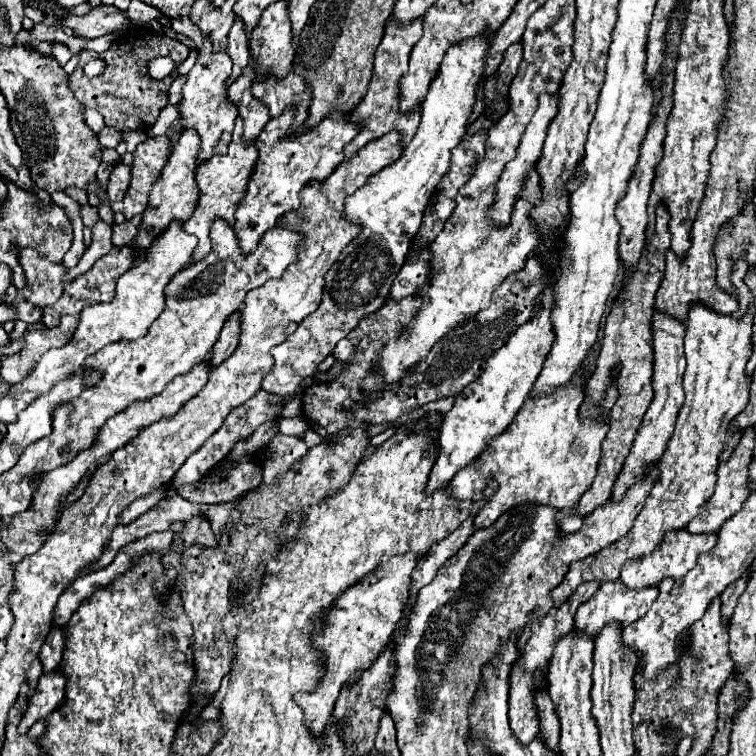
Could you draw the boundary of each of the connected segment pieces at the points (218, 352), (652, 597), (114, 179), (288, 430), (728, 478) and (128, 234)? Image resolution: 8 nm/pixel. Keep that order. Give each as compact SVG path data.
M235 312L225 322L217 344L213 346L213 352L211 352L211 364L213 366L219 366L223 360L227 360L235 352L235 346L239 344L239 336L241 336L241 314Z
M615 580L615 582L605 582L601 584L601 588L597 590L597 594L583 602L575 614L575 632L577 636L589 636L589 640L595 640L597 634L601 632L601 628L605 628L607 624L611 622L617 622L621 628L637 622L639 618L643 618L651 604L657 600L657 586L653 588L645 588L645 590L629 590L625 588L625 584L621 584L621 580Z
M119 162L113 172L111 172L111 178L109 178L109 184L107 184L107 198L111 202L117 202L117 200L123 200L127 188L129 188L129 176L131 176L131 166Z
M285 418L285 420L277 420L275 424L281 434L297 434L297 436L303 436L305 430L309 428L309 424L303 418Z
M747 428L741 442L735 446L731 458L723 464L719 464L717 468L717 486L715 486L715 492L713 496L709 498L709 502L703 506L703 510L689 522L687 526L687 532L693 532L693 534L717 534L721 530L721 526L725 524L725 520L729 520L745 502L745 498L749 496L749 490L747 490L747 478L749 478L749 464L751 464L751 452L753 452L753 428Z
M133 216L131 220L125 220L123 224L115 224L113 226L113 244L115 246L133 244L139 226L141 226L141 216Z

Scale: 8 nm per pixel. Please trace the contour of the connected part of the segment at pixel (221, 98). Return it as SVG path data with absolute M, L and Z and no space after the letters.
M205 40L199 60L193 70L187 74L187 82L183 86L183 100L179 104L183 128L195 128L201 136L201 152L199 160L207 160L213 154L225 154L227 144L231 142L231 132L237 118L237 104L229 104L227 96L227 80L233 70L233 60L227 52L213 52L213 42Z

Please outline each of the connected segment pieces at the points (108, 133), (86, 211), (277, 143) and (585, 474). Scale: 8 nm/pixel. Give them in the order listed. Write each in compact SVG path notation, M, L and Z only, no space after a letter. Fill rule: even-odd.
M105 126L97 138L100 144L106 148L116 148L118 143L122 140L122 132L113 127Z
M81 206L81 216L83 216L83 224L87 228L93 228L101 220L99 210L95 206Z
M291 104L289 110L285 110L281 116L271 118L269 124L263 128L261 136L257 138L259 148L259 160L255 166L255 172L247 186L247 196L241 200L237 212L235 212L235 232L241 242L243 254L253 252L263 238L263 234L275 226L275 222L289 210L299 208L299 190L309 180L325 180L331 176L337 164L345 158L345 144L351 142L361 124L353 124L349 116L341 120L341 116L329 116L329 120L321 120L321 124L309 128L309 132L303 132L295 136L291 132L291 124L295 120L297 106Z
M577 372L575 378L567 386L559 388L555 394L551 394L547 398L527 400L527 404L521 406L515 420L509 424L507 432L493 438L489 448L473 464L469 464L469 468L463 468L449 482L447 488L449 488L453 498L471 500L471 502L483 500L483 488L491 480L495 480L499 484L497 492L487 500L487 504L475 516L475 520L473 520L475 530L491 526L499 516L503 516L509 508L513 508L517 504L535 502L535 504L551 506L551 508L557 508L557 510L571 510L579 504L581 492L585 492L589 488L589 484L593 482L593 478L595 478L597 464L599 464L601 442L603 442L603 438L609 430L609 426L603 424L603 422L597 422L597 420L591 420L591 418L579 420L579 406L583 402L583 388L581 386L583 386L583 380L579 378L579 372Z

